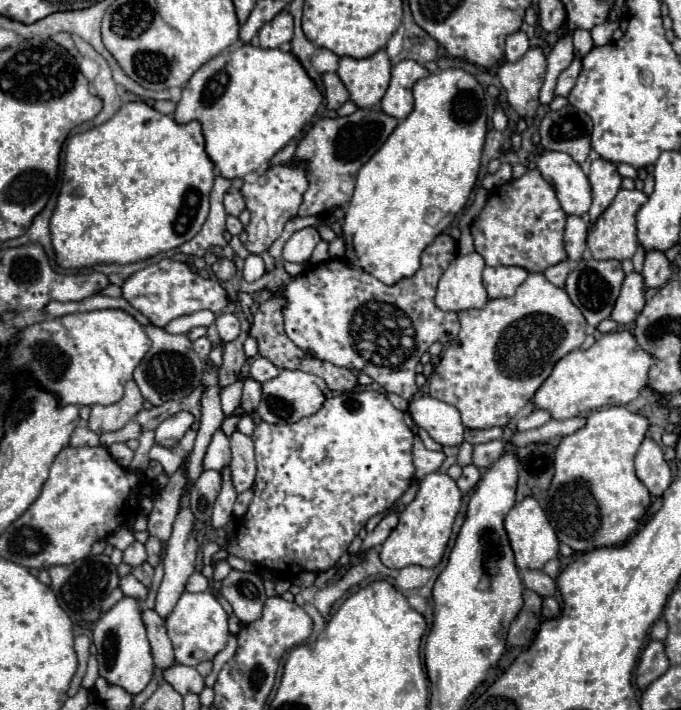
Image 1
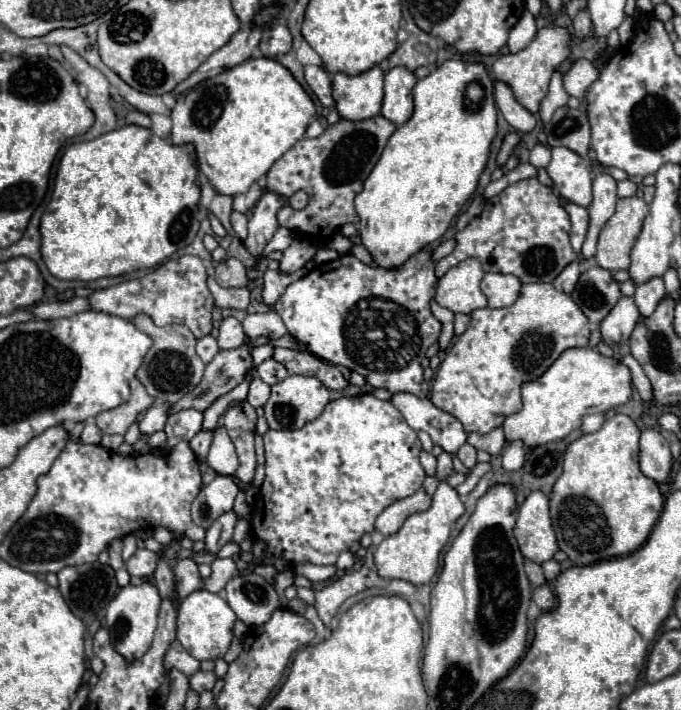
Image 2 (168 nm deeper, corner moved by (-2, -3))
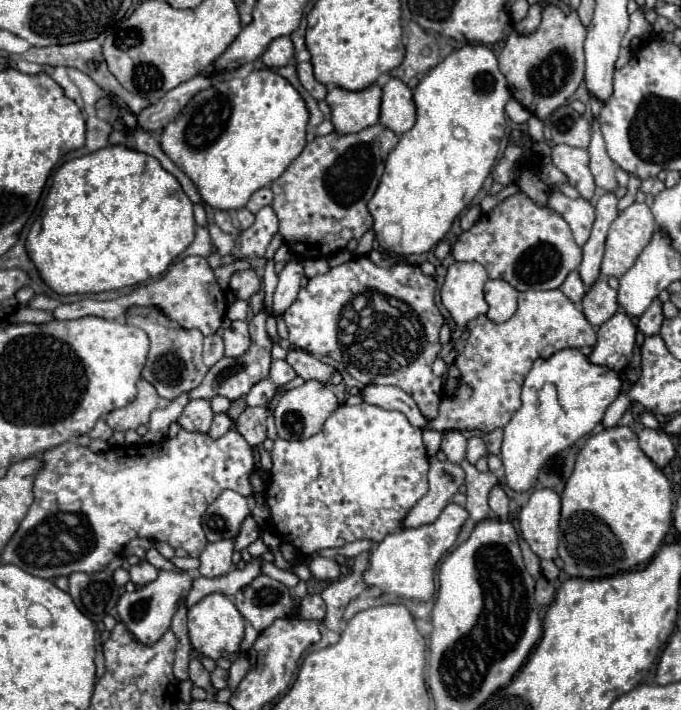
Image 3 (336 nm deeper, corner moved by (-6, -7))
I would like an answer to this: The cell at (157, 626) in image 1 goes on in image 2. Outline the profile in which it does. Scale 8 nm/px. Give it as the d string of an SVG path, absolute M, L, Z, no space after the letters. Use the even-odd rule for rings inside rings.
M172 641L164 655L164 667L166 667L166 677L168 677L170 669L178 669L186 677L190 677L190 675L194 675L194 671L198 671L200 663L178 641Z

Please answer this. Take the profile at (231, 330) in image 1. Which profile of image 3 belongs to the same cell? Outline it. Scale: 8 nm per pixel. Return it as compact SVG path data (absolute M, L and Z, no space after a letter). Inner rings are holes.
M232 321L230 329L224 331L224 347L226 347L226 357L240 357L248 351L250 335L246 321Z

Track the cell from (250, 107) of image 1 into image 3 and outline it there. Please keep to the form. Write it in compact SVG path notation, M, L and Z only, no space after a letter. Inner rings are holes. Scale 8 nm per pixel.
M260 69L252 71L246 79L230 77L226 81L218 81L216 87L200 91L192 103L188 103L180 115L162 129L160 147L192 179L206 205L222 211L234 211L244 207L254 191L278 179L302 153L306 145L306 125L306 105L298 91L278 73Z

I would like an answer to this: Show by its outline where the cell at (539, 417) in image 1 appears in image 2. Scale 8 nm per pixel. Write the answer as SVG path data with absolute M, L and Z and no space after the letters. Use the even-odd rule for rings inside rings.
M520 439L516 441L510 441L504 451L502 451L502 467L506 471L516 471L522 467L524 463L524 455L526 455L526 449L524 449L524 443Z

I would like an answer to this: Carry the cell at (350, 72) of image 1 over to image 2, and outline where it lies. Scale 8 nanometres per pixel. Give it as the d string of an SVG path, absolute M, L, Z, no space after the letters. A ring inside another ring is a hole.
M380 65L360 73L336 73L332 77L334 101L340 117L368 119L380 113L384 97L384 71Z

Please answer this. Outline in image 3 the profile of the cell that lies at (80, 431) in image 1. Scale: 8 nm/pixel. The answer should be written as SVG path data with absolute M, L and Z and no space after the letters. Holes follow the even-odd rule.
M100 419L98 423L96 423L96 427L90 431L90 439L102 439L102 441L108 441L110 437L112 437L112 429L106 425L106 421L104 419Z

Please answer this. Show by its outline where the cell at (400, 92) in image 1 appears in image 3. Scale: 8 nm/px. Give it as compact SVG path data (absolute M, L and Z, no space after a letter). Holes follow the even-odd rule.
M390 79L382 87L382 105L380 105L380 123L402 135L414 127L416 107L412 101L412 91L400 79Z

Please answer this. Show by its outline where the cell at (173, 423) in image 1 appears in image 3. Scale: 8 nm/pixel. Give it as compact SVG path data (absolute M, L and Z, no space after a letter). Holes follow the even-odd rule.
M192 399L192 401L188 401L188 405L184 407L178 423L180 423L182 429L206 433L206 431L210 429L212 417L214 417L214 411L212 411L208 399Z

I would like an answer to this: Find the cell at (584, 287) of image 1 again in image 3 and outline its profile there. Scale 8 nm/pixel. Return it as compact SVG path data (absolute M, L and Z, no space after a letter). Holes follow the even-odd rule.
M604 281L594 283L582 299L582 311L594 327L600 327L618 311L616 291Z

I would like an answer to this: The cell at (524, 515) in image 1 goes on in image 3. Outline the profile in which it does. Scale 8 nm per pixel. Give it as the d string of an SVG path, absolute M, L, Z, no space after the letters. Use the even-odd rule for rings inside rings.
M536 489L520 511L520 531L540 559L558 557L560 495L552 489Z

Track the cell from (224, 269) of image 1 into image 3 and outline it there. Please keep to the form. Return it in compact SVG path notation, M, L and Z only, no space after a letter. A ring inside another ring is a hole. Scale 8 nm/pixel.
M248 269L248 271L236 271L230 279L230 289L238 299L250 299L260 289L260 277Z

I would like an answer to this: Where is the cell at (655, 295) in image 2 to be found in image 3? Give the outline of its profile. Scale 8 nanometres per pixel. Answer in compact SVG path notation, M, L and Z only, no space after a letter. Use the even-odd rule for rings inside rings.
M654 299L654 303L648 307L648 311L638 319L638 331L640 331L642 335L646 335L646 337L658 335L662 321L664 321L662 303L658 303L658 299Z

